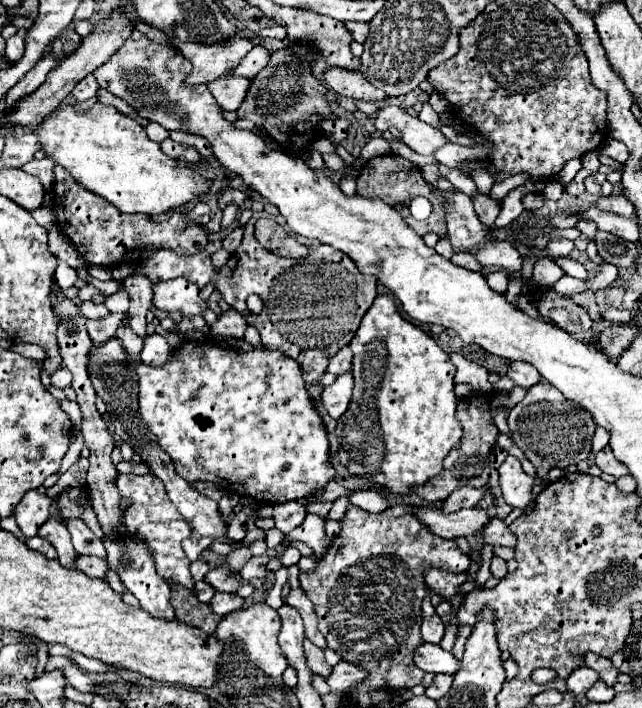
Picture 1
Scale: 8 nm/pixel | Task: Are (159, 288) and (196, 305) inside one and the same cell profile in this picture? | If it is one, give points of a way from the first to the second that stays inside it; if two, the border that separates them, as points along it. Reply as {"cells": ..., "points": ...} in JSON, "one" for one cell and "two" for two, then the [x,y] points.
{"cells":"one","points":[[180,292]]}

